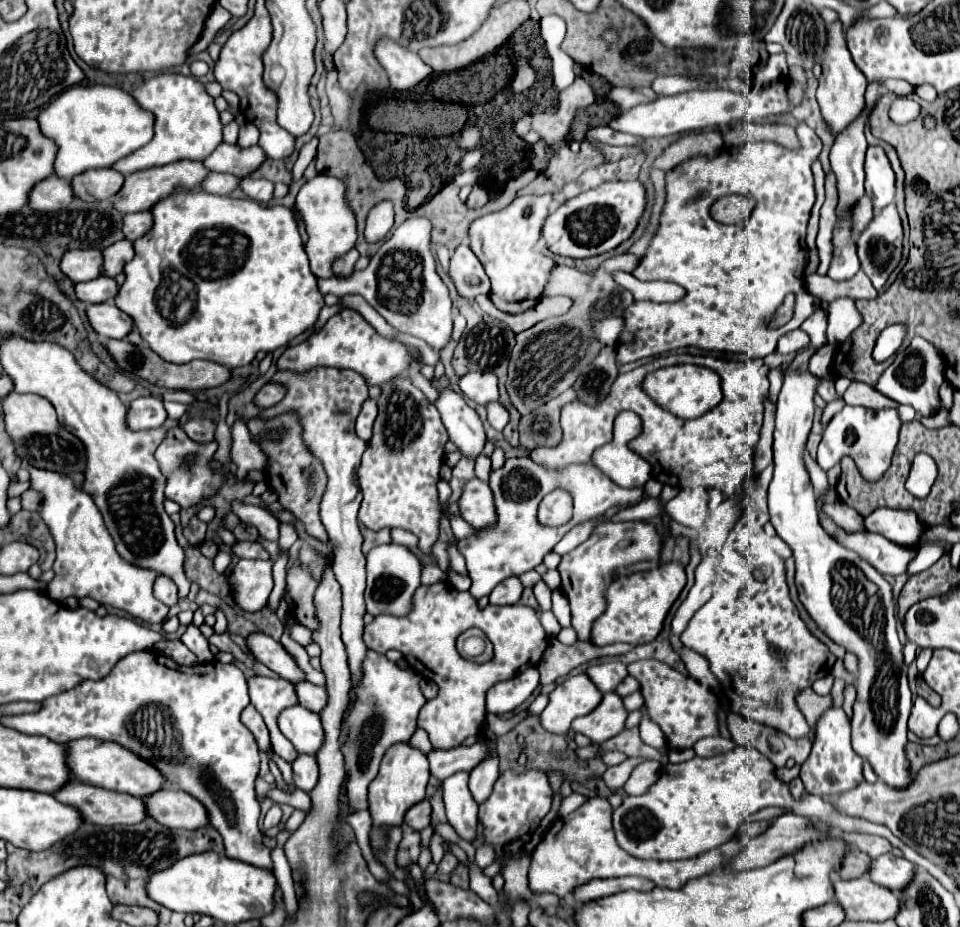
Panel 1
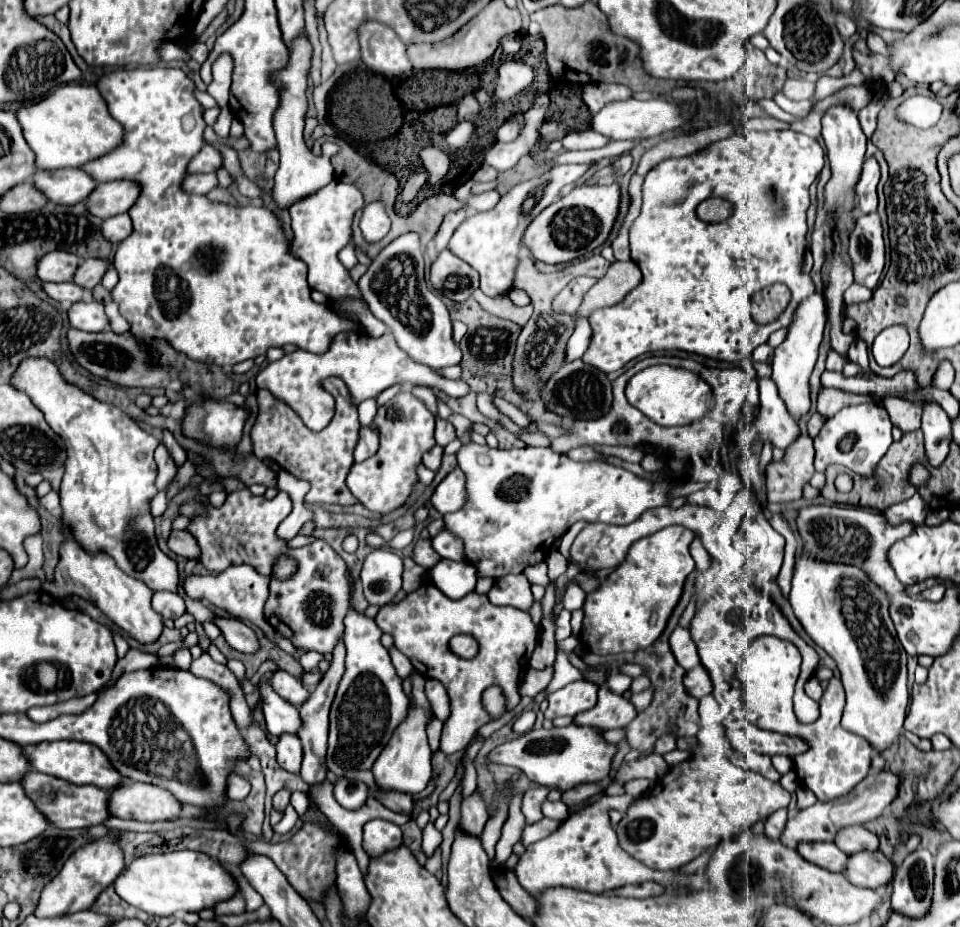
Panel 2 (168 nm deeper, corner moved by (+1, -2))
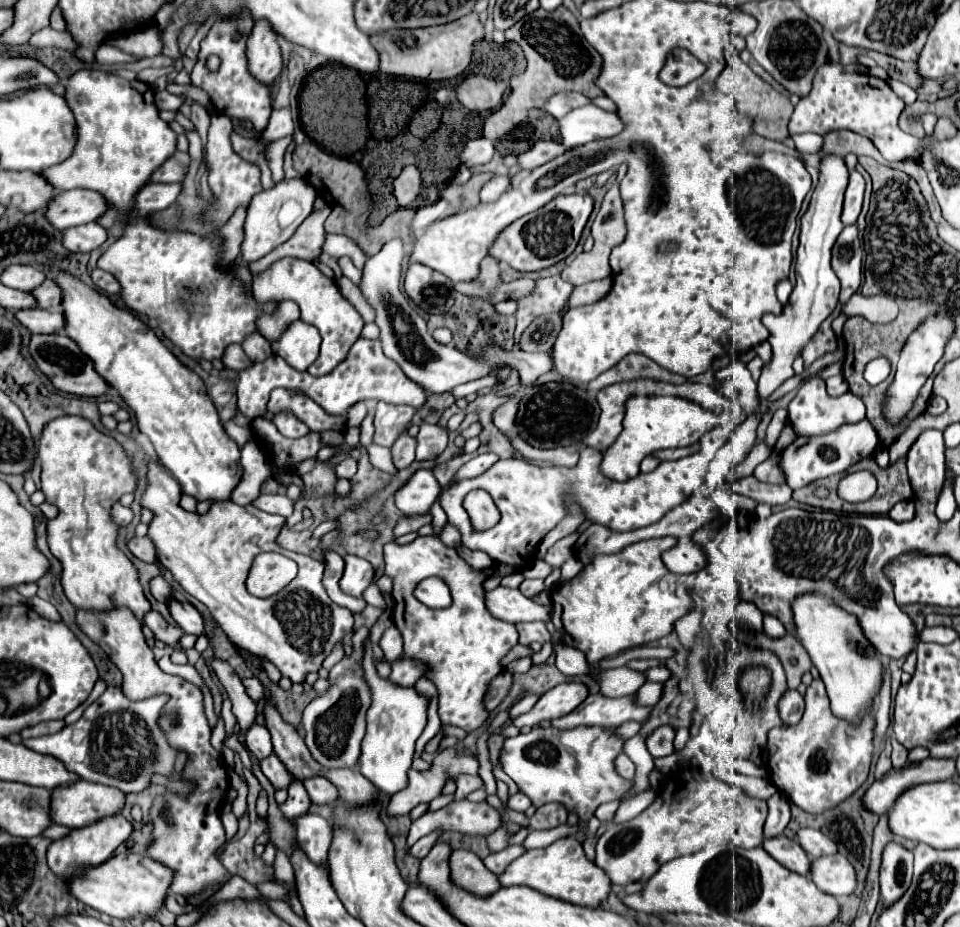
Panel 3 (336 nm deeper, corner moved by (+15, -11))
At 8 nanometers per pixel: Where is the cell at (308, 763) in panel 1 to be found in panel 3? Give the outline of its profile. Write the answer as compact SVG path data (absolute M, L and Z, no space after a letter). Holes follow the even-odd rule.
M259 721L253 729L249 729L249 733L245 735L247 741L247 749L259 759L263 761L265 757L273 755L273 743L271 743L271 733L269 729Z

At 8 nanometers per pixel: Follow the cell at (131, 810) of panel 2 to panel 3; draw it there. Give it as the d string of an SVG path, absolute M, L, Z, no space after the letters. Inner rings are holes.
M77 781L53 791L53 821L73 829L89 827L105 817L119 815L125 807L125 793L107 785Z

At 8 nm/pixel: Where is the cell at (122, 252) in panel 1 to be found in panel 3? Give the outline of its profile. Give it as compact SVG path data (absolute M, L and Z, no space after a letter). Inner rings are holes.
M45 279L43 285L39 285L37 289L33 289L33 295L37 297L37 307L39 309L55 311L55 309L61 307L63 289L57 285L55 279Z

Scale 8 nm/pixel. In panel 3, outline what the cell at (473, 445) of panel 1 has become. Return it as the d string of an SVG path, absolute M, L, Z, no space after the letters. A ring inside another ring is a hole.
M581 445L581 459L573 469L567 467L539 467L523 459L501 459L483 475L473 479L461 479L451 483L441 493L441 507L447 515L447 523L461 533L461 545L471 551L483 551L497 565L513 565L519 569L529 567L535 561L539 541L555 529L567 515L569 505L577 505L583 511L585 521L605 525L613 531L633 531L659 521L669 509L689 499L705 479L705 457L701 453L683 457L679 461L665 461L653 473L639 473L639 477L627 483L613 481L601 473L601 451ZM471 489L485 489L497 505L501 519L487 531L477 531L463 507L463 499Z

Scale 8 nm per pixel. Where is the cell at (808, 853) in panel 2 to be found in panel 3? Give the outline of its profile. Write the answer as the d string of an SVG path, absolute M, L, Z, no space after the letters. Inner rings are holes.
M779 835L777 839L765 839L763 845L787 869L793 869L795 873L801 873L801 875L809 875L809 871L811 871L811 859L809 859L809 855L805 853L805 849L801 849L801 845L795 839Z

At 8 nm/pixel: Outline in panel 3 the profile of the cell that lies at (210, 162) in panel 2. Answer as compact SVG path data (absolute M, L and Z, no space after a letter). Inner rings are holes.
M177 151L169 161L165 161L165 165L161 165L161 169L157 169L157 173L153 175L153 181L157 181L157 183L181 183L187 177L189 161L191 161L189 153Z

